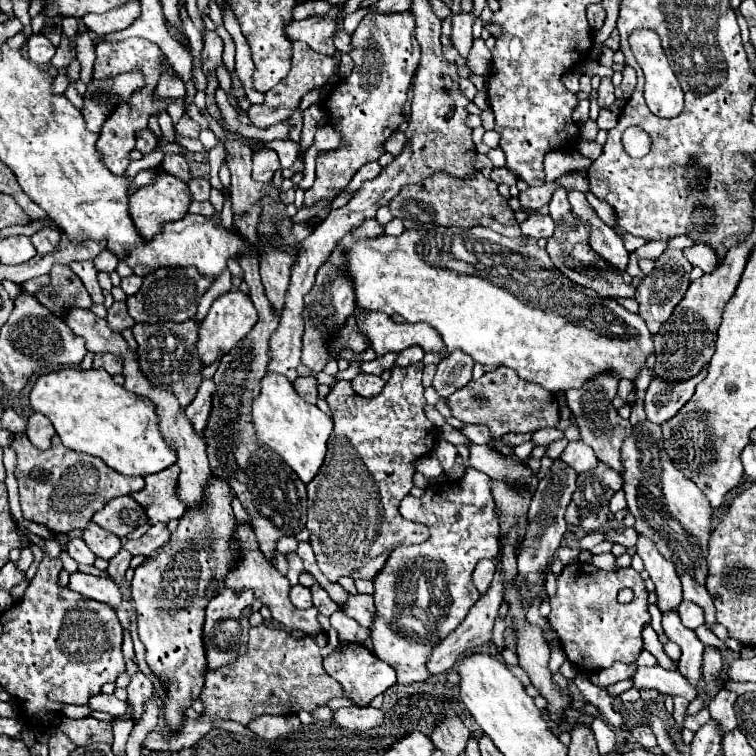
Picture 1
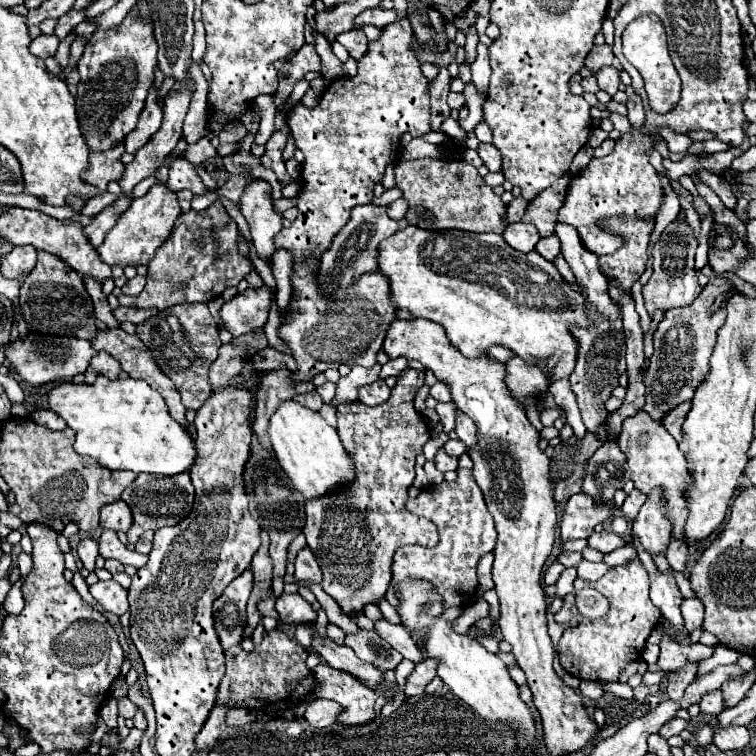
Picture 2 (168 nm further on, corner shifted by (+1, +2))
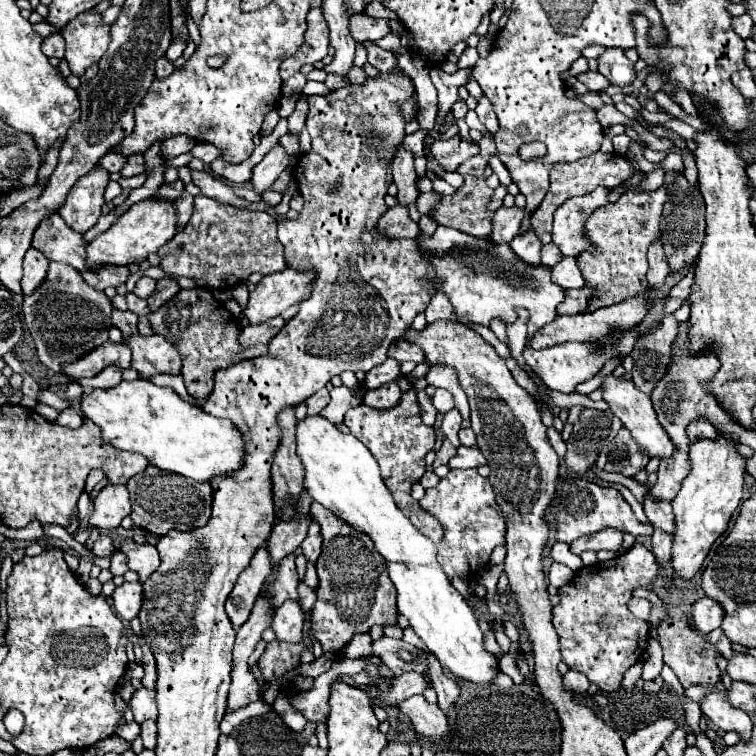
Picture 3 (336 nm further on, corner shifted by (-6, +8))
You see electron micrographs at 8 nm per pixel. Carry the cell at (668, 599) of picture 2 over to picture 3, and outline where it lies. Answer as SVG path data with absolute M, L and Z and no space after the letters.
M654 530L650 550L652 550L660 568L670 566L670 562L672 562L672 538L670 538L670 534L666 534L662 530Z

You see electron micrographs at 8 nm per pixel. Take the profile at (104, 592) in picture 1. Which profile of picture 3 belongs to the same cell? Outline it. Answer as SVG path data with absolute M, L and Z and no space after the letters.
M124 582L116 586L112 594L112 604L122 620L132 620L138 616L142 606L142 588L140 582Z

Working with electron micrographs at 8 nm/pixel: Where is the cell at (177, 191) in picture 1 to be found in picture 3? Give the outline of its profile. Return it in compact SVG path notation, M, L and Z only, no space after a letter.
M146 198L134 206L130 206L122 216L116 218L116 222L98 238L94 238L88 244L88 268L100 266L100 264L116 264L116 266L126 266L126 264L140 264L142 260L148 258L148 254L158 252L164 242L168 242L176 234L176 204L166 198Z

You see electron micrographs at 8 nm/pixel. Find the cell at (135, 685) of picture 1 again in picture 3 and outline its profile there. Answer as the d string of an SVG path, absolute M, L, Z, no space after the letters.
M148 720L148 722L142 722L142 742L144 742L144 748L154 748L156 746L156 722L154 720Z

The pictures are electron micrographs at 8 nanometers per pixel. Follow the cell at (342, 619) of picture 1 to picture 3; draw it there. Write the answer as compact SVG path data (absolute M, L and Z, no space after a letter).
M382 636L380 640L372 642L372 654L378 656L382 660L382 664L394 672L394 676L400 676L408 670L426 672L428 670L426 658L420 652L422 650L418 650L416 646L412 646L404 640L388 638L388 636Z

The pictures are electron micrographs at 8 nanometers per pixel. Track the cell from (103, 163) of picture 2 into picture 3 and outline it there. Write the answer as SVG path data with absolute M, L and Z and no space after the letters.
M94 166L84 178L80 178L72 190L68 192L68 198L64 206L58 210L58 214L68 222L70 228L78 232L90 230L96 220L102 214L104 206L104 190L110 182L110 172L102 166Z

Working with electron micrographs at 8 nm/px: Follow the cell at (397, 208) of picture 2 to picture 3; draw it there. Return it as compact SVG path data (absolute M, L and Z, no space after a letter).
M422 192L422 194L418 194L416 208L420 214L428 214L436 202L438 202L438 192Z

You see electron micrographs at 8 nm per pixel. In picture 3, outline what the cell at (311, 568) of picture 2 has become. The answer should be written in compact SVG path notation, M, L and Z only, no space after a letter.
M310 522L308 534L302 542L302 554L308 558L308 562L316 562L320 556L320 546L322 546L322 536L320 536L320 526L316 522Z

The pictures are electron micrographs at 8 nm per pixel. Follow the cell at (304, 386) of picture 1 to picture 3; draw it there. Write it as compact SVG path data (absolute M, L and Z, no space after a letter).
M326 388L314 392L308 400L306 400L306 406L308 406L308 414L320 414L330 402L330 394Z

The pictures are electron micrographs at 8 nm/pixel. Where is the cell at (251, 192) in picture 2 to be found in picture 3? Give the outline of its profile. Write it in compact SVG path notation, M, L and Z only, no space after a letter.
M276 144L264 156L264 160L254 166L254 170L252 170L252 182L250 182L252 190L258 192L258 194L264 194L278 180L280 172L284 172L288 164L290 164L290 156L286 154L286 150L280 144Z

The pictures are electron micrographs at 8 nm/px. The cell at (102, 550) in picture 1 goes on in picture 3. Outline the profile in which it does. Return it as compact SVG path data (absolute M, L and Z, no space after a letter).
M126 538L126 540L122 540L118 550L126 554L128 568L140 574L140 582L144 582L160 564L158 550L152 544L148 544L148 542L146 544L138 544L132 538Z

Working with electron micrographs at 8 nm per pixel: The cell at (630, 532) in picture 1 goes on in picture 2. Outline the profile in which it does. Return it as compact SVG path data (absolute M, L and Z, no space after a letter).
M593 532L589 538L587 538L587 546L589 548L595 548L603 554L609 554L613 552L615 548L621 548L625 546L625 540L613 532Z

